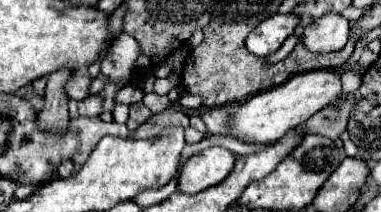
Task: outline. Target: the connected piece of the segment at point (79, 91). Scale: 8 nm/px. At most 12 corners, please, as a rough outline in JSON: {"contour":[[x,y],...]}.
{"contour":[[73,75],[65,85],[71,99],[81,101],[91,95],[89,75]]}

